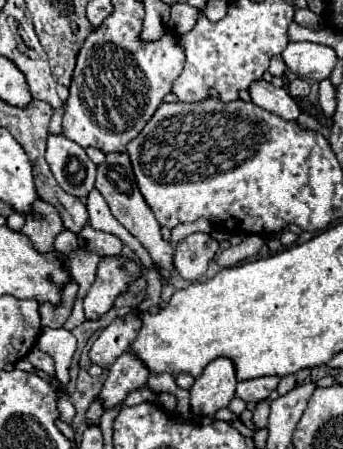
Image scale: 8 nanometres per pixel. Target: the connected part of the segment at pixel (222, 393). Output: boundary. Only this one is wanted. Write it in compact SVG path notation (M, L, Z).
M228 358L212 360L202 376L190 388L190 408L194 414L214 416L220 408L226 408L234 398L236 372Z

